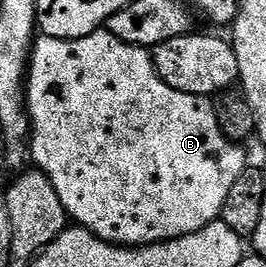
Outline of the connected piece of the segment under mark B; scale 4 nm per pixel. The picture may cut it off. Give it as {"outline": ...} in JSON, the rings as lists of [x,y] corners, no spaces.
{"outline":[[[105,28],[82,38],[41,36],[34,41],[27,75],[27,109],[31,127],[31,137],[28,139],[30,142],[27,142],[27,146],[31,151],[32,165],[49,177],[55,192],[59,192],[59,200],[63,200],[63,208],[80,229],[89,230],[103,241],[116,246],[153,246],[156,242],[166,242],[182,238],[184,234],[194,234],[199,232],[199,228],[218,221],[223,204],[227,200],[227,192],[231,192],[231,184],[235,184],[235,180],[239,180],[239,176],[247,168],[242,147],[229,141],[221,131],[212,101],[208,97],[179,92],[168,86],[157,75],[153,55],[146,47],[127,44],[111,36]]]}

